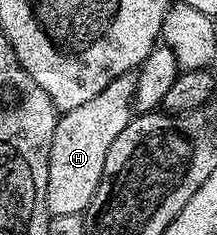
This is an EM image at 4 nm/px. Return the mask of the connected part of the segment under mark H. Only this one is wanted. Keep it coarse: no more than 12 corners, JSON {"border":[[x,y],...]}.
{"border":[[133,74],[59,114],[46,208],[81,216],[132,118]]}

